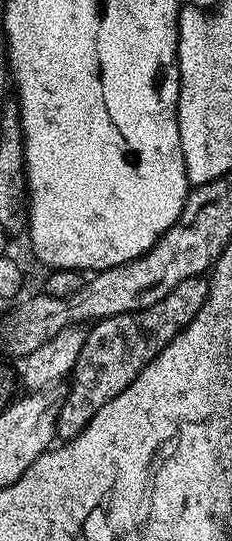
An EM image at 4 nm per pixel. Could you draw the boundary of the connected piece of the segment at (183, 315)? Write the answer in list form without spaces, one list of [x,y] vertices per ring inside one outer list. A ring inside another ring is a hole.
[[[207,276],[182,279],[166,299],[158,299],[158,303],[142,311],[104,317],[88,329],[82,355],[78,355],[78,363],[70,374],[72,389],[70,385],[64,405],[58,411],[56,437],[61,442],[79,438],[87,430],[90,419],[119,393],[127,393],[132,380],[141,376],[152,360],[191,326],[194,315],[198,315],[202,303],[206,303],[208,283]]]

